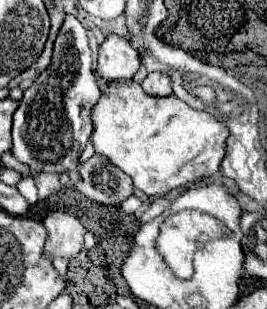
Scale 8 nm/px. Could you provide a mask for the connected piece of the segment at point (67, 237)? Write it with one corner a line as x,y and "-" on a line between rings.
64,211
50,213
44,219
44,227
48,231
48,243
44,253
48,257
72,259
82,251
86,229
74,215
68,215

